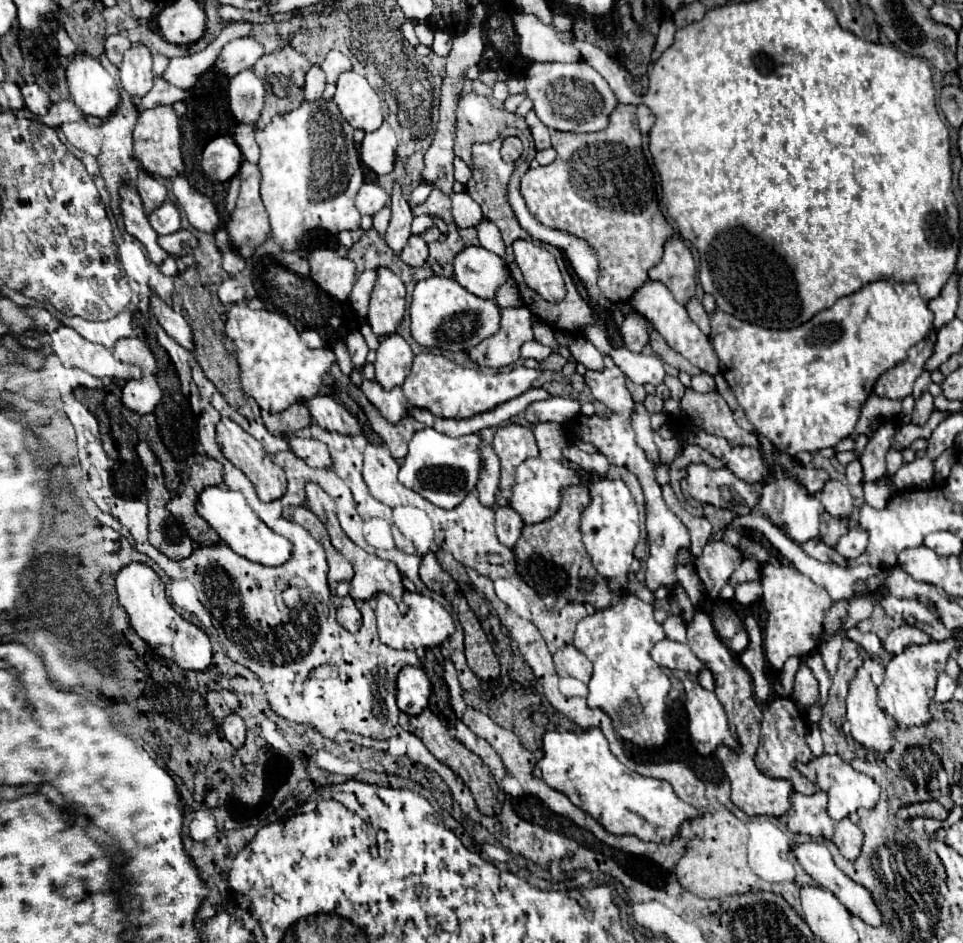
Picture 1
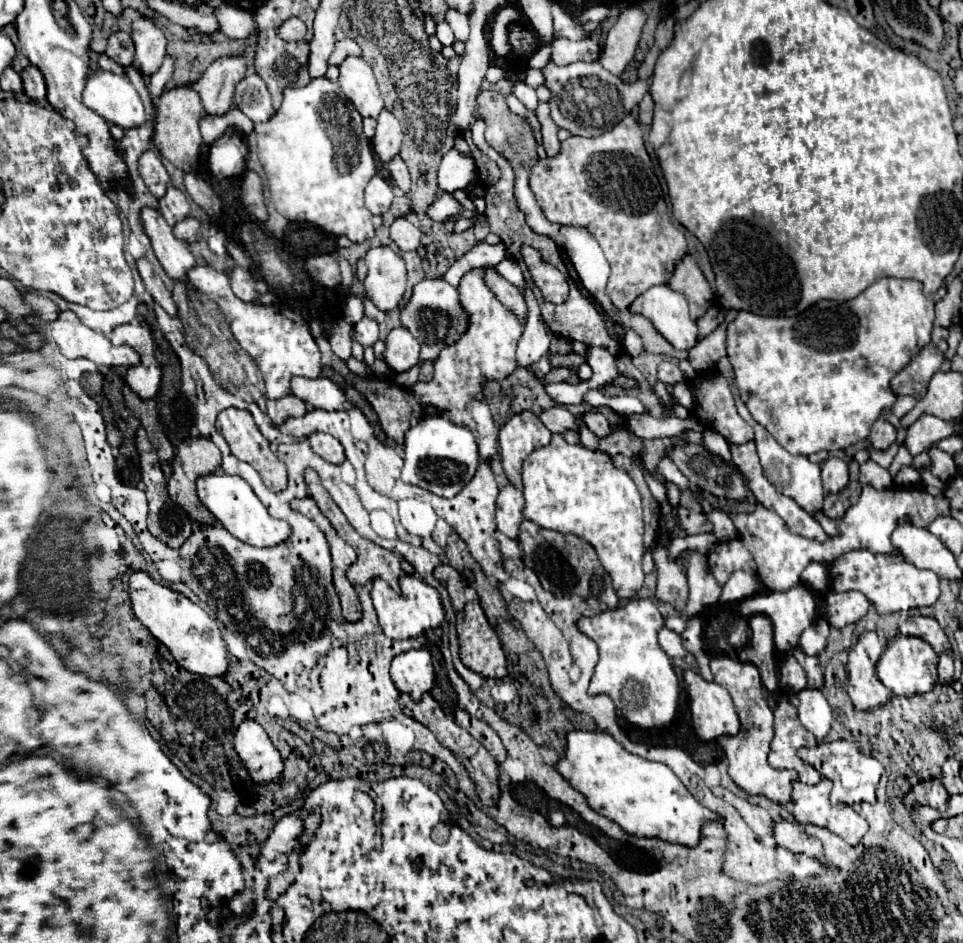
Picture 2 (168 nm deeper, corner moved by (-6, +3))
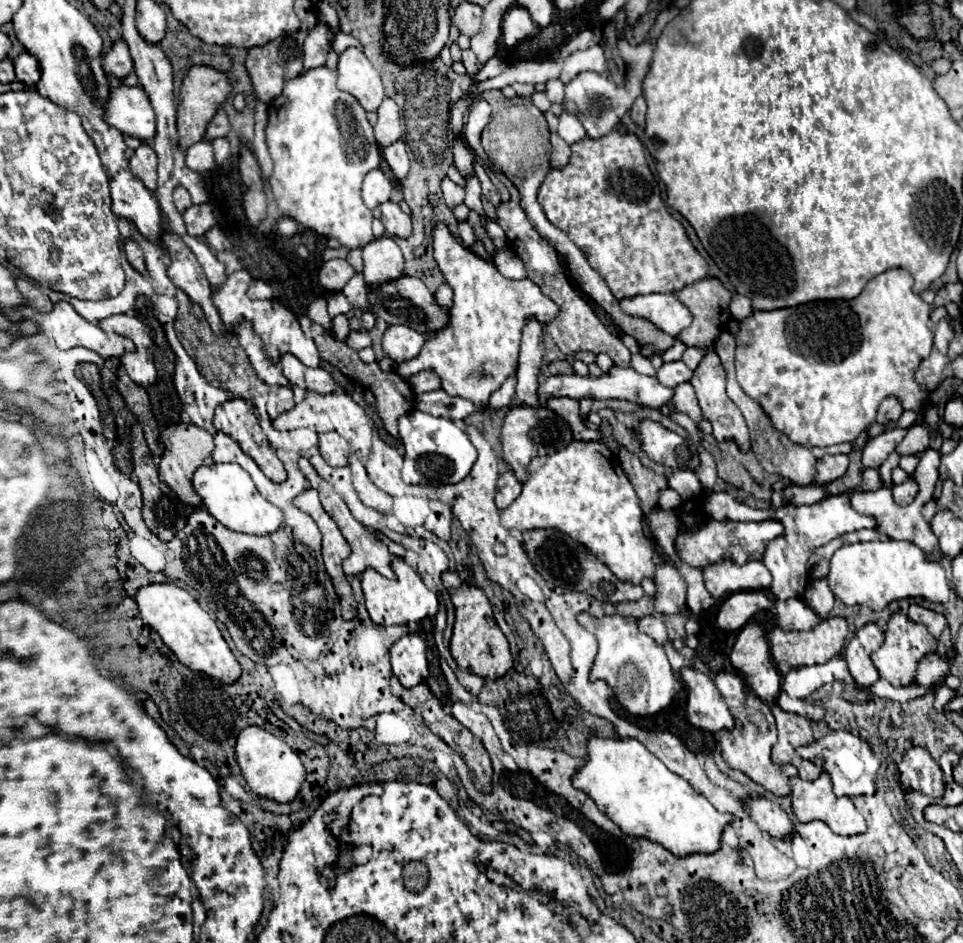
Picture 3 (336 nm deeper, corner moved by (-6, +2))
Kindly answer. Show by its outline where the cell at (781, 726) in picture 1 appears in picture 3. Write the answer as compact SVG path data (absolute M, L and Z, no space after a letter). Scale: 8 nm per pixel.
M778 705L772 707L772 713L778 725L778 741L772 747L772 761L778 765L792 763L794 767L798 767L802 763L802 757L796 753L796 749L814 741L810 721L796 713L786 713Z

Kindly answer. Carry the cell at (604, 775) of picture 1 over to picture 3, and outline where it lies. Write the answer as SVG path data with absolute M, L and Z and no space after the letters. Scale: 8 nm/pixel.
M592 737L588 741L588 761L576 773L574 787L590 795L598 809L626 835L646 837L676 857L718 851L722 829L734 819L730 813L716 811L702 793L694 791L684 777L672 773L636 739Z

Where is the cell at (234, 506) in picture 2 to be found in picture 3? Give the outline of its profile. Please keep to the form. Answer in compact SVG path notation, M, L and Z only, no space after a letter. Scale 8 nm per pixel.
M212 463L202 465L194 473L194 489L202 497L202 505L216 517L224 527L250 535L268 535L282 525L282 513L276 505L266 501L252 477L238 463Z

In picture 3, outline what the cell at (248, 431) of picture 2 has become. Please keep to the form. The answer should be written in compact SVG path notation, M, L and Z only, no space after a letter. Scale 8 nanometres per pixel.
M230 399L218 405L214 415L214 427L234 437L240 443L242 451L256 461L256 465L268 479L276 483L286 481L286 469L276 457L276 451L270 447L262 427L258 425L254 405L244 399Z

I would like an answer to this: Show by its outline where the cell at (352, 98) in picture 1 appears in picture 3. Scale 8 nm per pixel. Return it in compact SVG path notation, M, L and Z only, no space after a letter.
M348 47L340 55L338 87L354 95L366 111L376 111L386 97L378 71L366 59L362 49L356 47Z

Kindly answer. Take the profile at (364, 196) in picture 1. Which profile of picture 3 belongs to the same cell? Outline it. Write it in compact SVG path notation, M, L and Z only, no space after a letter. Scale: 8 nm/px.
M372 169L366 177L364 177L364 185L362 185L362 199L366 203L366 207L374 209L376 205L384 203L390 199L390 191L392 185L386 179L386 175L380 169Z

